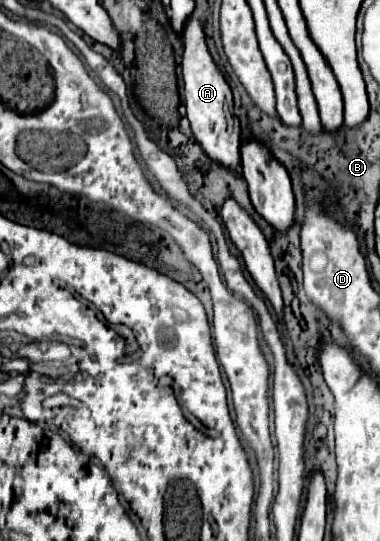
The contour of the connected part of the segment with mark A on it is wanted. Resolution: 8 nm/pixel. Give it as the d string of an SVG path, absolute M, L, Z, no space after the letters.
M190 16L184 24L184 30L180 34L182 40L182 76L184 76L184 96L186 96L186 108L188 108L188 120L192 126L192 132L204 152L214 160L226 166L228 170L236 170L240 166L240 140L234 138L228 132L228 122L226 122L226 108L232 106L232 92L214 64L208 44L206 44L206 34L204 26L196 16Z

